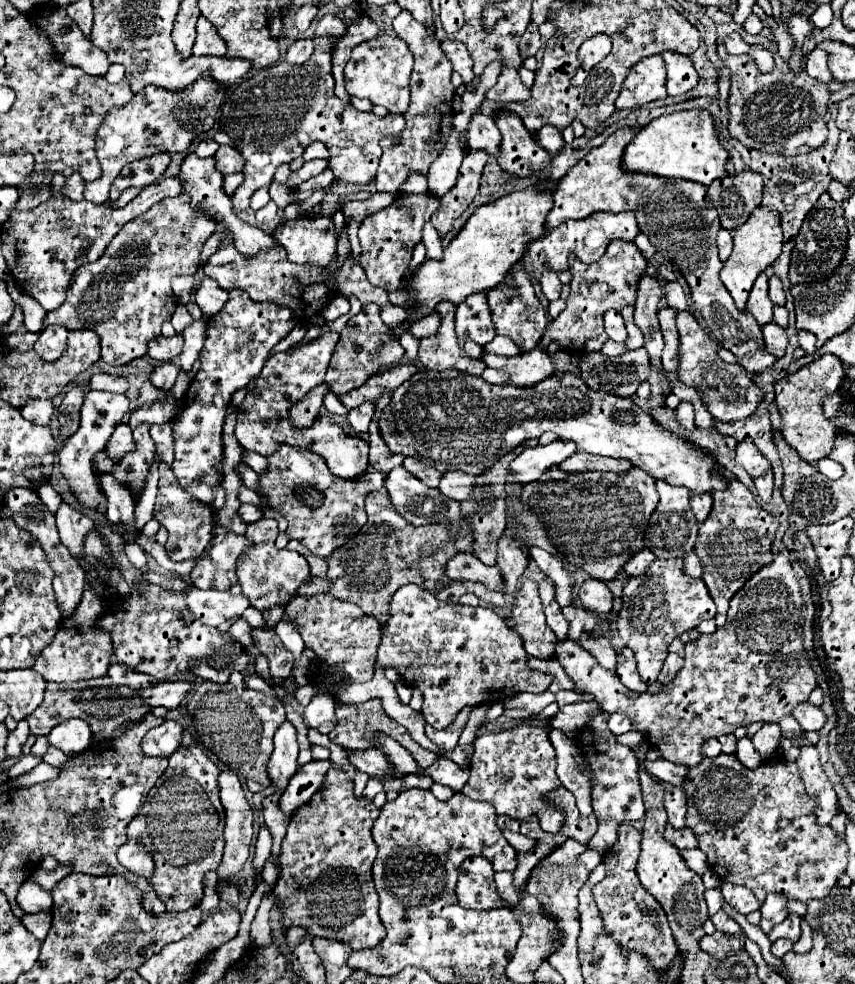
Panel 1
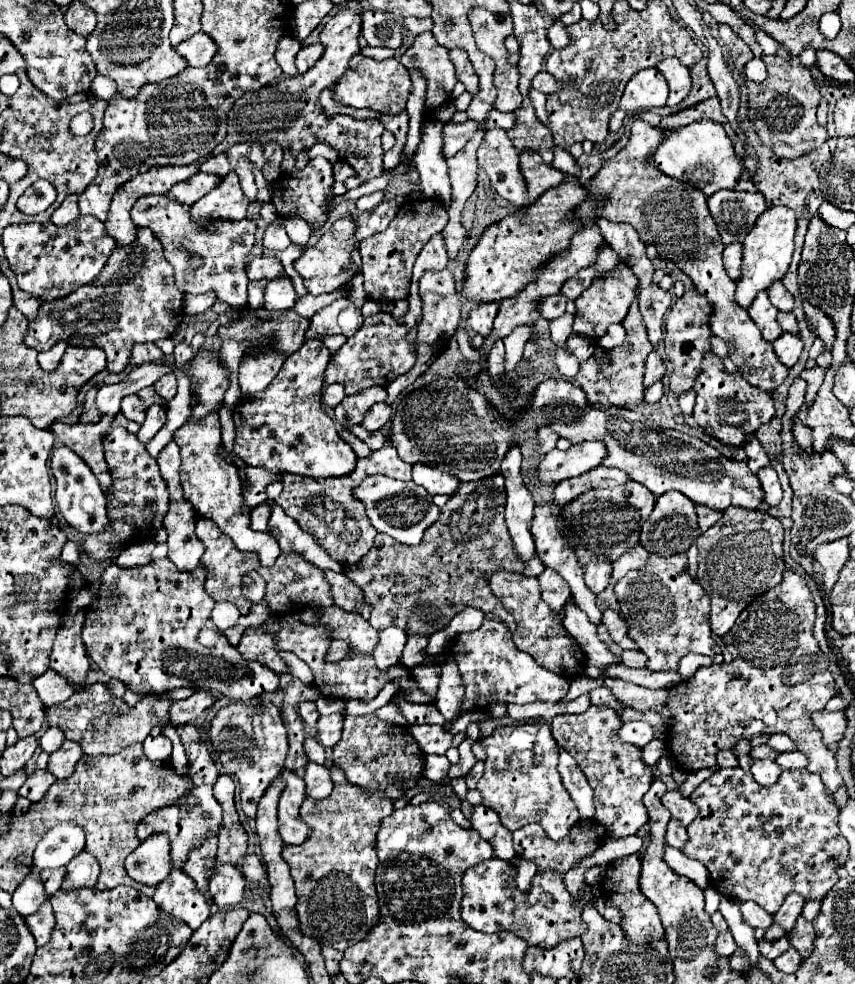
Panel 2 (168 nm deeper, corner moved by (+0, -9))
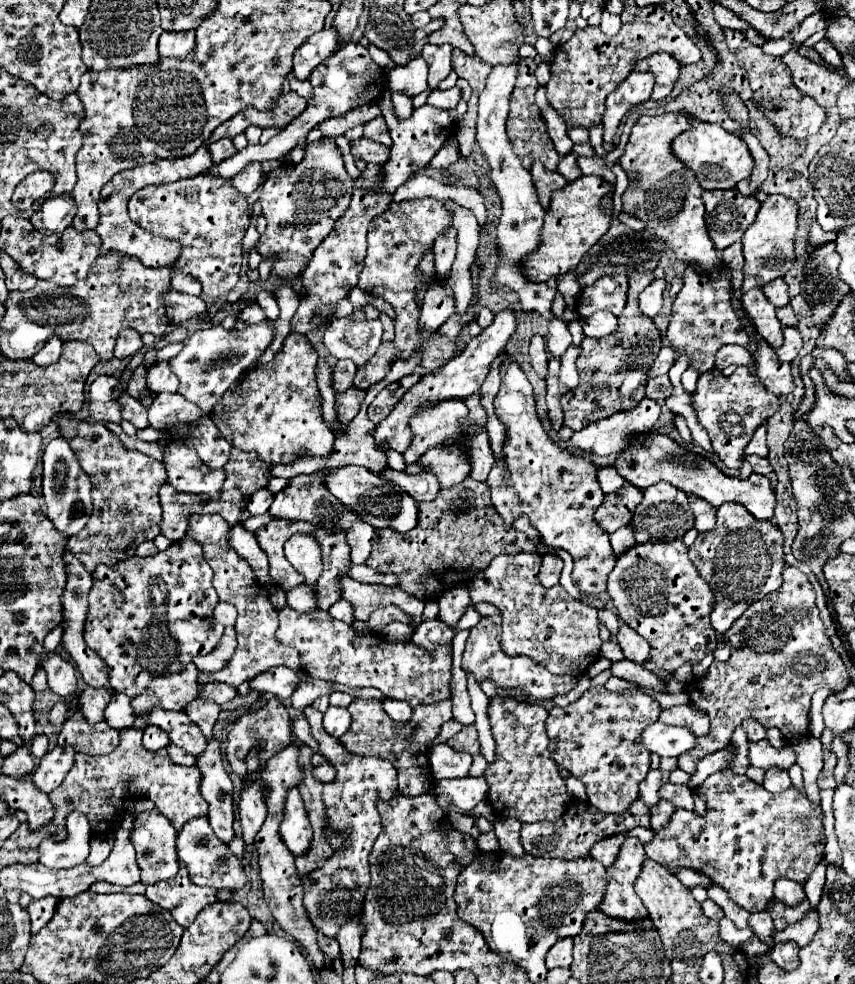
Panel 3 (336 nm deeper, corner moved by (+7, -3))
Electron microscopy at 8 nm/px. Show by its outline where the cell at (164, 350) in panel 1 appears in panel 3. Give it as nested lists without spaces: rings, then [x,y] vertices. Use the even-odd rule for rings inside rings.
[[[123,330],[123,332],[119,332],[117,344],[115,344],[115,358],[119,358],[119,360],[131,358],[131,356],[135,356],[141,348],[143,348],[141,334],[135,332],[135,330]]]

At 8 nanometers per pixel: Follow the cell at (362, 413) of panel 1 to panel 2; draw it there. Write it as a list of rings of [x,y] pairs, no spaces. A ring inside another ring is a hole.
[[[380,402],[380,404],[376,404],[376,406],[370,406],[370,410],[368,410],[368,414],[364,416],[364,422],[362,422],[362,426],[366,428],[366,430],[380,430],[380,428],[384,428],[384,424],[390,420],[390,416],[392,416],[392,408],[386,404],[386,402]]]

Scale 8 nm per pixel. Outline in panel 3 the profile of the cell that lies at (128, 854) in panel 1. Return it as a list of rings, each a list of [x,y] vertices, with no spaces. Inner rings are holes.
[[[143,812],[133,822],[133,834],[131,834],[135,852],[137,852],[137,864],[141,870],[141,882],[143,884],[155,884],[167,878],[173,878],[179,870],[177,862],[177,848],[175,848],[175,830],[171,822],[161,812]]]

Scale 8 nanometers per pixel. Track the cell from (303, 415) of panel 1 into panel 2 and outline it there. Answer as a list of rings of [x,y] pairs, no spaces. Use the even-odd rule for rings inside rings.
[[[332,384],[332,386],[326,386],[326,390],[324,390],[324,394],[322,394],[322,402],[326,404],[326,406],[336,406],[338,402],[342,402],[342,398],[344,398],[346,394],[344,394],[344,386],[340,386],[340,384]]]

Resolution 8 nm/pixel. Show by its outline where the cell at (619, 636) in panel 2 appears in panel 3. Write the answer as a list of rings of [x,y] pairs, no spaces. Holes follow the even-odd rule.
[[[627,624],[619,626],[617,632],[617,642],[625,654],[627,660],[635,660],[635,662],[645,662],[649,658],[649,642],[645,638],[641,638],[633,628],[629,628]]]

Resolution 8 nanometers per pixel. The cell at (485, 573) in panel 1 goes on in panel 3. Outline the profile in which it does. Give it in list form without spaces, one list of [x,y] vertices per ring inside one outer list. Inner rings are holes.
[[[527,552],[501,554],[483,574],[477,574],[469,583],[472,602],[491,602],[501,610],[503,634],[501,648],[509,656],[527,656],[547,668],[551,674],[569,674],[579,678],[589,664],[599,658],[599,618],[597,610],[571,598],[563,586],[543,588],[537,580],[541,556]]]

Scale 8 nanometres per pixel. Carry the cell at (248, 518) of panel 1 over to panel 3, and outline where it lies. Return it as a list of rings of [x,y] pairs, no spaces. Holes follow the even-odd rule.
[[[261,488],[257,490],[251,498],[249,498],[249,504],[247,504],[247,510],[251,516],[257,516],[257,514],[265,514],[269,510],[273,502],[273,494],[267,490],[267,488]]]

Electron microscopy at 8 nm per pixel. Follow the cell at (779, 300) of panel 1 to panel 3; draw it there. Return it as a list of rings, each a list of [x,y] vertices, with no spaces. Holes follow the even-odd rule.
[[[777,278],[769,284],[763,286],[763,294],[767,296],[767,300],[775,306],[775,308],[781,308],[781,306],[787,306],[789,304],[789,292],[787,292],[787,284],[783,278]]]

